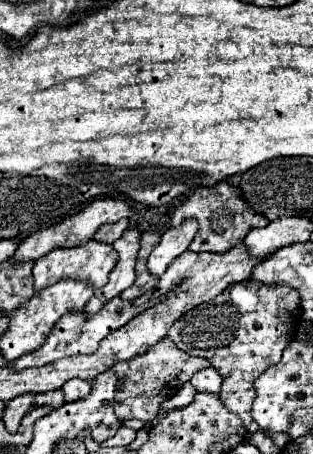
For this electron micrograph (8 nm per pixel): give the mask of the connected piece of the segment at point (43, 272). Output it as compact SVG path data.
M90 240L78 248L66 248L66 250L50 252L50 254L42 256L40 260L36 260L36 264L34 264L34 270L32 270L34 290L44 290L46 286L52 286L54 282L60 282L66 278L86 282L92 288L102 288L108 282L108 274L116 266L116 260L118 260L116 250L110 244L102 244L98 240Z

